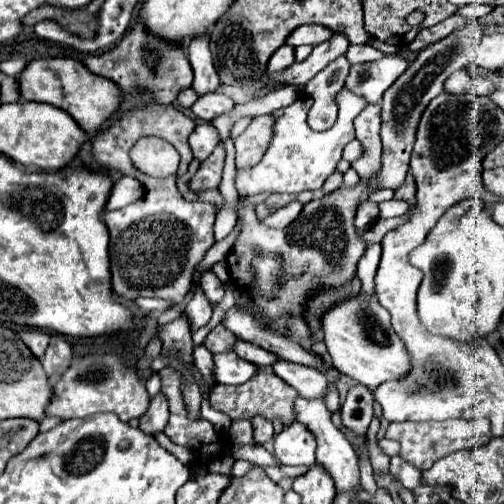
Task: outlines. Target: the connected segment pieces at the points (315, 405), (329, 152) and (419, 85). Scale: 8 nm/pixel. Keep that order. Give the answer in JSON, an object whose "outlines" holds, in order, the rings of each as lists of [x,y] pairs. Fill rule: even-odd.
{"outlines":[[[[297,397],[293,403],[293,413],[295,413],[295,421],[305,425],[313,433],[313,437],[317,441],[317,461],[325,463],[325,469],[335,479],[337,491],[351,491],[353,485],[359,485],[359,465],[357,465],[355,451],[351,447],[351,443],[347,441],[347,437],[333,425],[331,413],[329,413],[325,401],[323,399]]],[[[343,87],[336,95],[338,105],[338,116],[335,124],[329,131],[313,131],[307,125],[307,111],[311,107],[309,97],[299,97],[295,103],[289,107],[273,111],[275,125],[273,125],[273,139],[271,145],[267,147],[263,159],[245,169],[237,169],[235,175],[235,187],[245,195],[263,195],[263,193],[301,193],[301,191],[319,191],[327,178],[335,171],[335,165],[341,159],[343,147],[355,139],[355,129],[353,121],[367,105],[365,99],[351,93]]],[[[469,19],[465,29],[455,29],[451,35],[447,35],[441,41],[419,51],[417,57],[407,67],[407,71],[397,79],[397,83],[393,83],[393,87],[389,87],[389,91],[385,91],[383,101],[381,101],[381,105],[383,105],[383,111],[381,111],[383,167],[381,167],[381,173],[371,181],[373,187],[397,189],[403,185],[405,175],[409,171],[409,157],[411,157],[411,149],[415,143],[417,119],[421,119],[421,111],[425,111],[425,107],[429,105],[429,101],[433,97],[443,93],[445,79],[451,73],[455,73],[471,63],[475,47],[481,43],[481,37],[485,35],[483,31],[485,31],[485,27],[479,21]]]]}

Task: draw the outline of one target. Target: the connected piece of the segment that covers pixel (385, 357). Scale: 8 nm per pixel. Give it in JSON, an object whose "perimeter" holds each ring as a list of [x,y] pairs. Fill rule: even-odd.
{"perimeter":[[[359,293],[347,301],[341,301],[321,315],[321,329],[325,333],[323,341],[335,369],[343,375],[353,377],[361,385],[373,389],[383,381],[409,373],[409,353],[391,327],[389,311],[379,305],[377,297]]]}

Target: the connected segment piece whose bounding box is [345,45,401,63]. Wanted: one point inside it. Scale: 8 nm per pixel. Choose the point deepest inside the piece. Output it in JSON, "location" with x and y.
{"location":[356,53]}

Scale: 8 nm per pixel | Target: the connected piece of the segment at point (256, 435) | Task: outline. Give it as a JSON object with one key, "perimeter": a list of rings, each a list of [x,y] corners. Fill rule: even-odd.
{"perimeter":[[[255,415],[251,419],[251,423],[253,423],[253,439],[257,443],[265,443],[265,441],[273,439],[273,425],[271,425],[269,419],[265,419],[261,415]]]}

